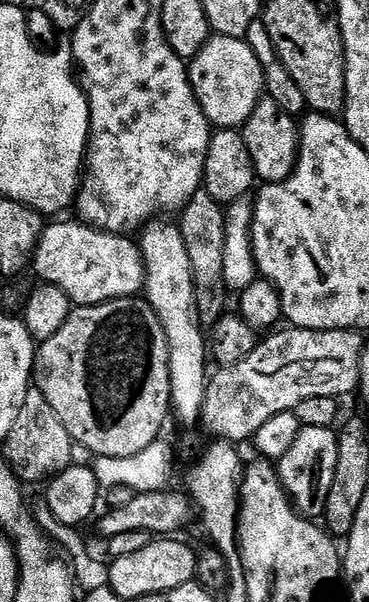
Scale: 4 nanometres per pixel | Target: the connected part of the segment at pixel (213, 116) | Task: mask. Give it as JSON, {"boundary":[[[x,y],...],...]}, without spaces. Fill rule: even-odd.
{"boundary":[[[217,34],[209,37],[208,43],[198,52],[196,58],[191,59],[188,66],[188,79],[192,85],[194,96],[213,127],[222,130],[240,130],[248,123],[254,108],[265,97],[264,73],[262,64],[258,64],[258,56],[254,56],[254,48],[243,38],[231,38]]]}

